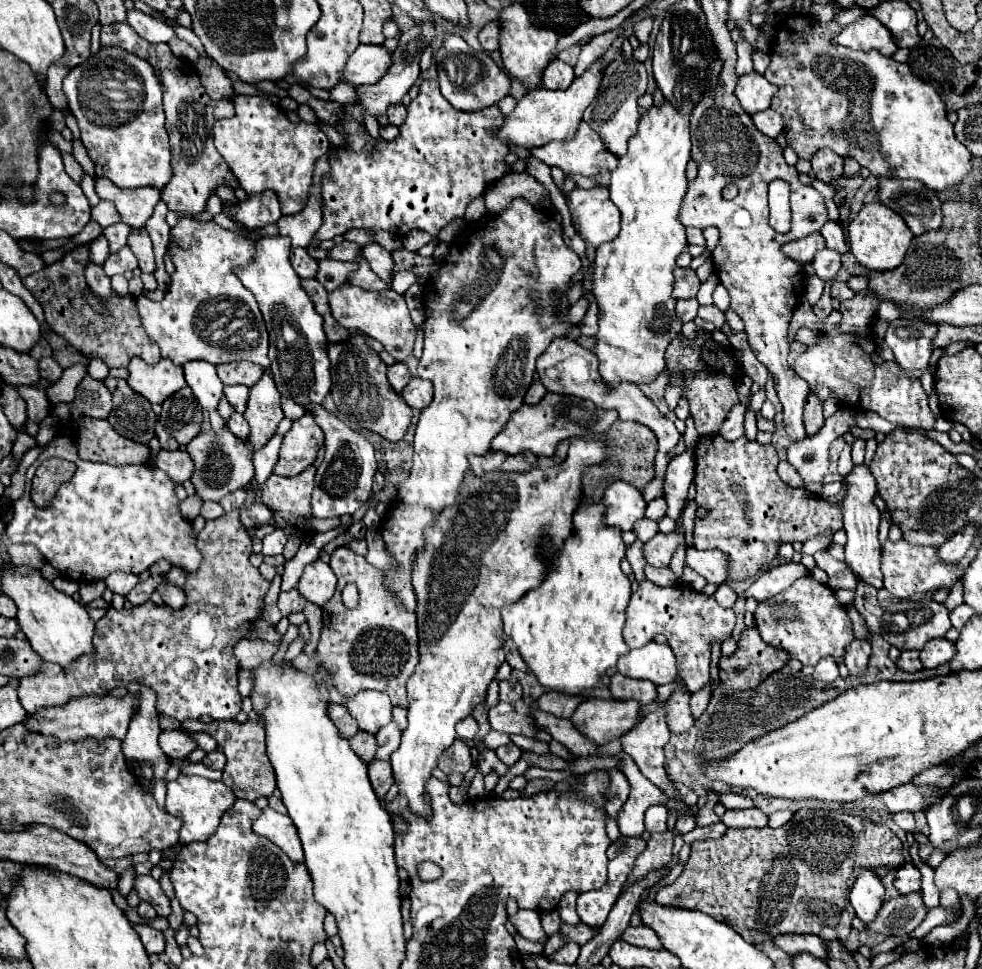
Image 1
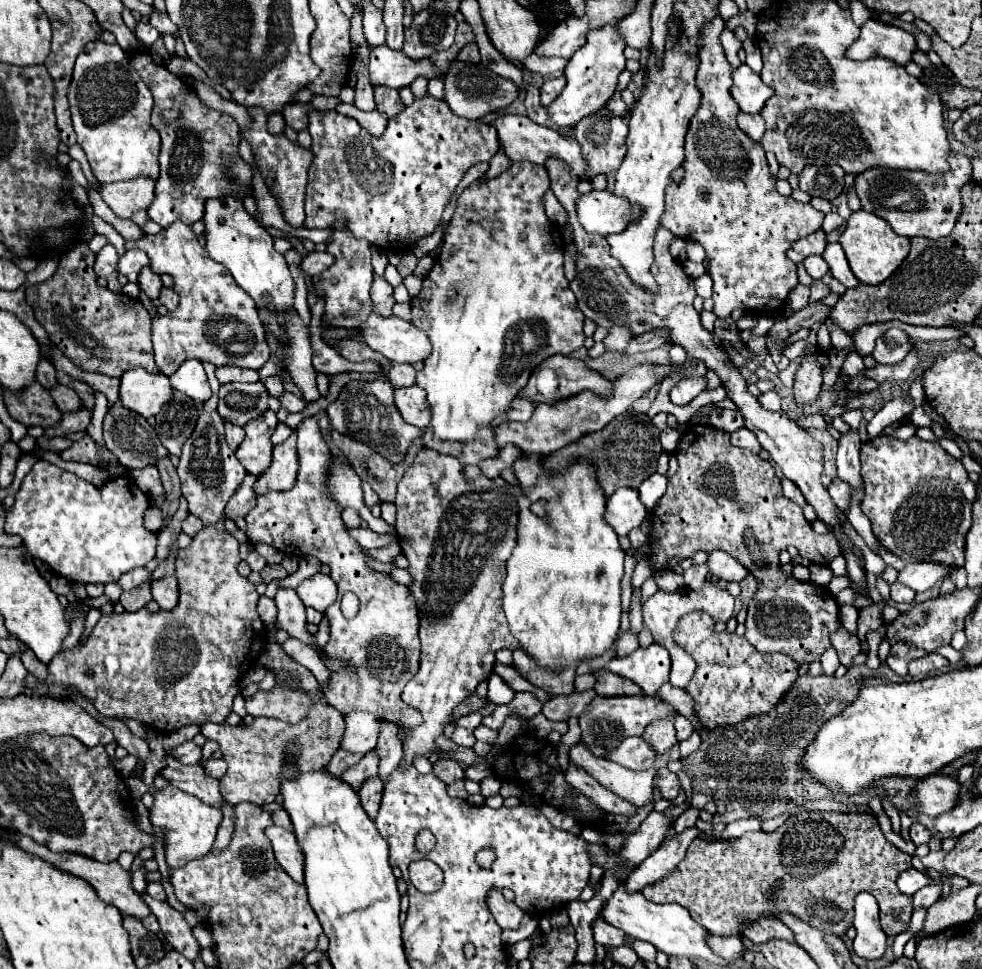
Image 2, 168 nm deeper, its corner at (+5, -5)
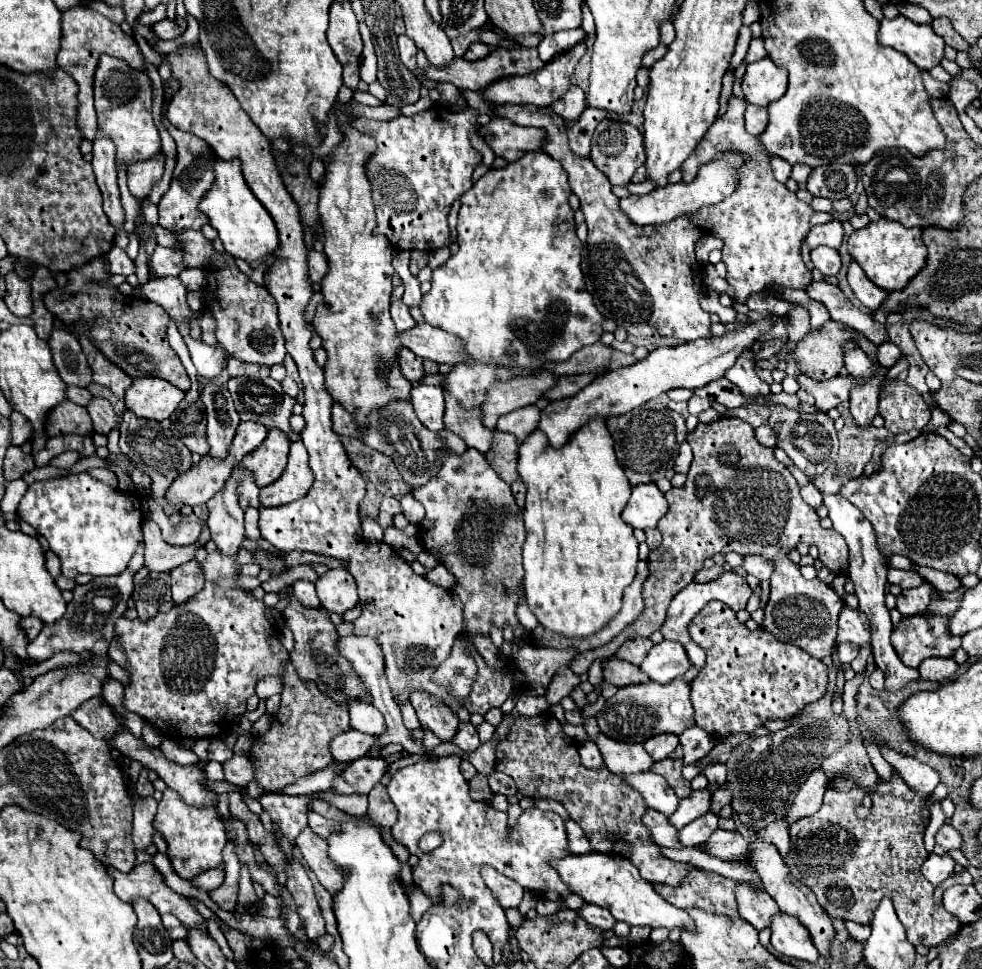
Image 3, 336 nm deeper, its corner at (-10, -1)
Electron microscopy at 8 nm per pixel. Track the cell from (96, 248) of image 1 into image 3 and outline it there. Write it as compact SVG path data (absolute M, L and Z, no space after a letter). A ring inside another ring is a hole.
M119 169L119 189L121 189L121 201L123 201L123 211L125 211L125 223L121 227L121 231L135 231L135 217L141 211L141 201L137 201L135 197L131 197L129 189L127 189L127 169Z

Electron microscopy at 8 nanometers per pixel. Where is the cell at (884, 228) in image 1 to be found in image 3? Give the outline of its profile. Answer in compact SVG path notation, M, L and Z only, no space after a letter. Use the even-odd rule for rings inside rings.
M877 219L871 221L867 227L853 231L849 237L849 253L851 257L863 267L865 275L881 289L885 291L897 291L907 285L915 273L925 265L927 261L927 247L921 241L921 229L907 229L899 225L899 221L891 219Z

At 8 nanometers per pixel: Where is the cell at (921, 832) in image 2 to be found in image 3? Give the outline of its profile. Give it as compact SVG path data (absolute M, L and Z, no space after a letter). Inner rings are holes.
M945 823L945 825L941 825L941 829L935 833L935 843L937 843L939 847L943 847L945 851L949 851L949 849L959 849L959 847L961 847L961 835L959 835L949 823Z

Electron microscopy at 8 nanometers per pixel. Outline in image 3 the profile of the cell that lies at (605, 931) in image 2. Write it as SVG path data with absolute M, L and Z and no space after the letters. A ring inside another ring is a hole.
M587 903L587 905L583 905L577 913L579 913L587 923L599 927L601 931L615 929L615 923L617 923L615 917L613 917L607 909L603 909L603 907L599 907L599 905L591 905L591 903Z

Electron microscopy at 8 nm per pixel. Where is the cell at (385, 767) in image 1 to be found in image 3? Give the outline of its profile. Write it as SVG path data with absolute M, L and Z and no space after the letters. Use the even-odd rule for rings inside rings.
M375 785L369 793L369 809L367 809L367 817L381 825L381 827L387 827L391 829L397 821L397 809L395 805L391 803L389 799L389 793L387 793L387 787L385 785Z

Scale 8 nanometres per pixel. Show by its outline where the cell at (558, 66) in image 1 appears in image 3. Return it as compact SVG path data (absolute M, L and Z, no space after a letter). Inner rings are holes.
M569 85L567 93L561 99L557 99L551 105L551 109L567 121L579 119L579 115L585 111L585 93L583 93L583 89L577 87L577 85Z

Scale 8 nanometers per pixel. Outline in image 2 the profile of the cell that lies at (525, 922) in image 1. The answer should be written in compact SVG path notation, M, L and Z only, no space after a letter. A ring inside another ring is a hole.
M490 889L488 891L488 901L486 901L490 913L494 915L496 923L502 929L518 929L520 919L524 917L524 911L514 903L514 901L506 901L502 897L502 891L498 889Z

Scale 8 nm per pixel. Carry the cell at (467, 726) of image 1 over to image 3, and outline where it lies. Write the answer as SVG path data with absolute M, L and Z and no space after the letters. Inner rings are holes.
M461 723L453 741L463 751L475 751L479 747L479 743L481 743L479 735L477 735L477 729L471 723Z

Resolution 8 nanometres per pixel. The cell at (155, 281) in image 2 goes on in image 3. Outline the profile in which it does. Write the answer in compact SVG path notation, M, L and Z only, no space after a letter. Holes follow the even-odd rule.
M177 277L151 279L143 287L139 287L137 291L145 299L159 303L169 313L169 317L175 319L177 323L181 319L191 319L191 309L187 307L187 301L185 301L187 289Z

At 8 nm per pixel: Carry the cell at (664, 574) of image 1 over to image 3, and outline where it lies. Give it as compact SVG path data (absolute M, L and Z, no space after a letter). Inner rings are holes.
M713 565L711 569L701 569L697 575L695 575L695 583L705 583L705 581L713 581L713 579L717 579L719 575L723 573L723 567L719 567L719 565Z

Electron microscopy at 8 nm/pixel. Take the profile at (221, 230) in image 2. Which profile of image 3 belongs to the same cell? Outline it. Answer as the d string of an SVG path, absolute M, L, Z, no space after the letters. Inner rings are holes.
M219 159L215 163L215 175L217 175L215 187L207 191L207 195L203 197L203 205L199 205L199 209L209 217L211 227L217 229L225 251L247 263L261 261L263 255L275 253L279 245L277 227L273 223L273 217L267 213L267 209L261 205L261 201L253 195L253 191L245 183L239 161Z

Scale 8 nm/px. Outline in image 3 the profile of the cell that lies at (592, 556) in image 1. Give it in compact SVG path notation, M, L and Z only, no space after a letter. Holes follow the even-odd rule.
M593 419L583 425L561 449L553 449L541 431L533 431L519 447L517 471L527 485L523 513L527 529L527 541L523 545L527 607L537 617L539 625L553 633L565 637L595 635L621 611L623 591L635 579L639 561L633 527L621 519L621 511L631 495L631 485L617 463L605 419Z

